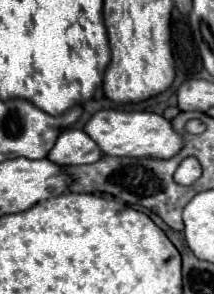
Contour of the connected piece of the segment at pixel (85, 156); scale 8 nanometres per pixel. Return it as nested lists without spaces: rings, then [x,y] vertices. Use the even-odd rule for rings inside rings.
[[[69,128],[57,138],[47,158],[61,166],[75,166],[75,164],[93,164],[103,158],[103,152],[91,140],[89,134],[85,134],[79,128]]]

